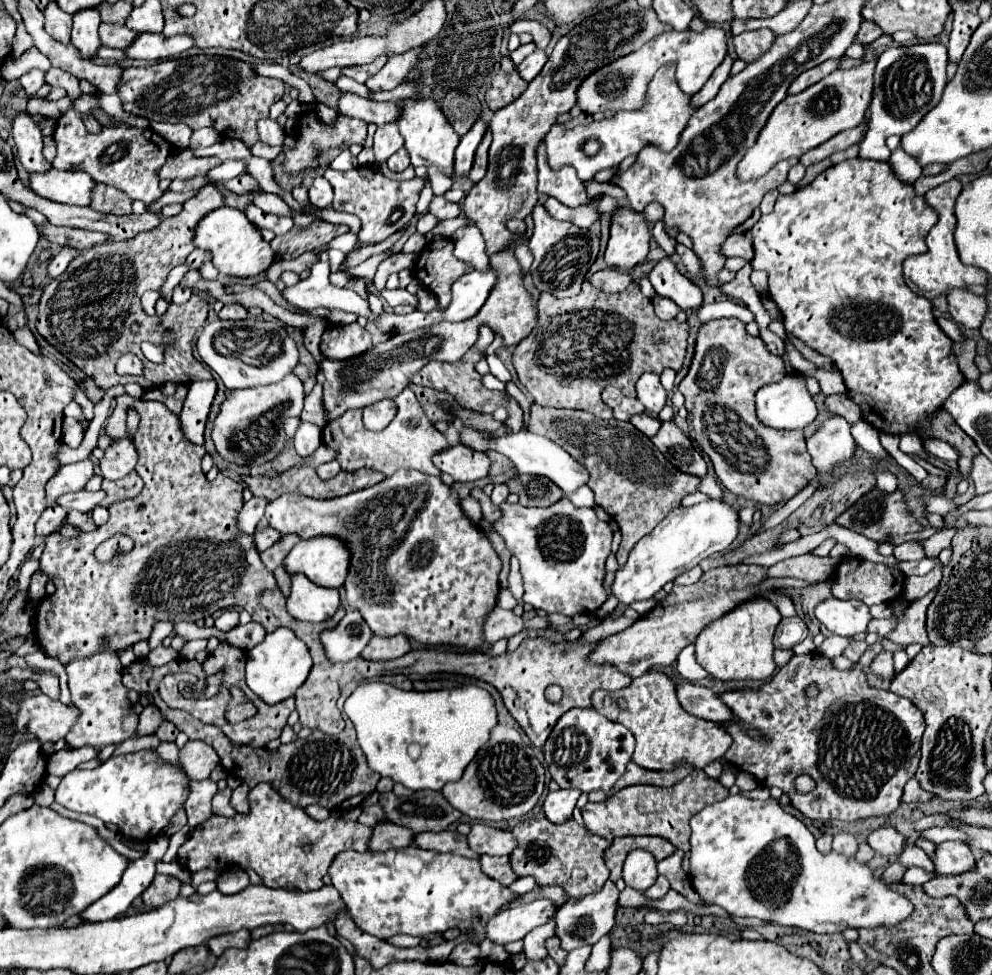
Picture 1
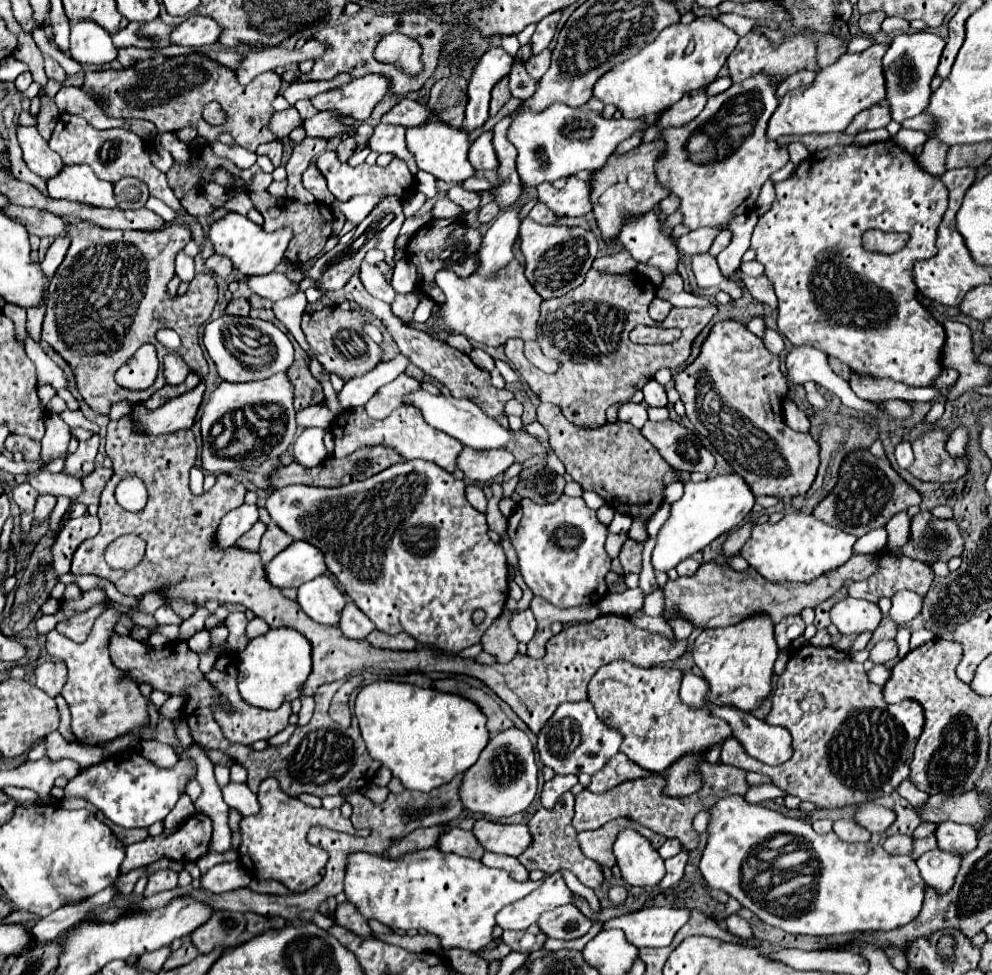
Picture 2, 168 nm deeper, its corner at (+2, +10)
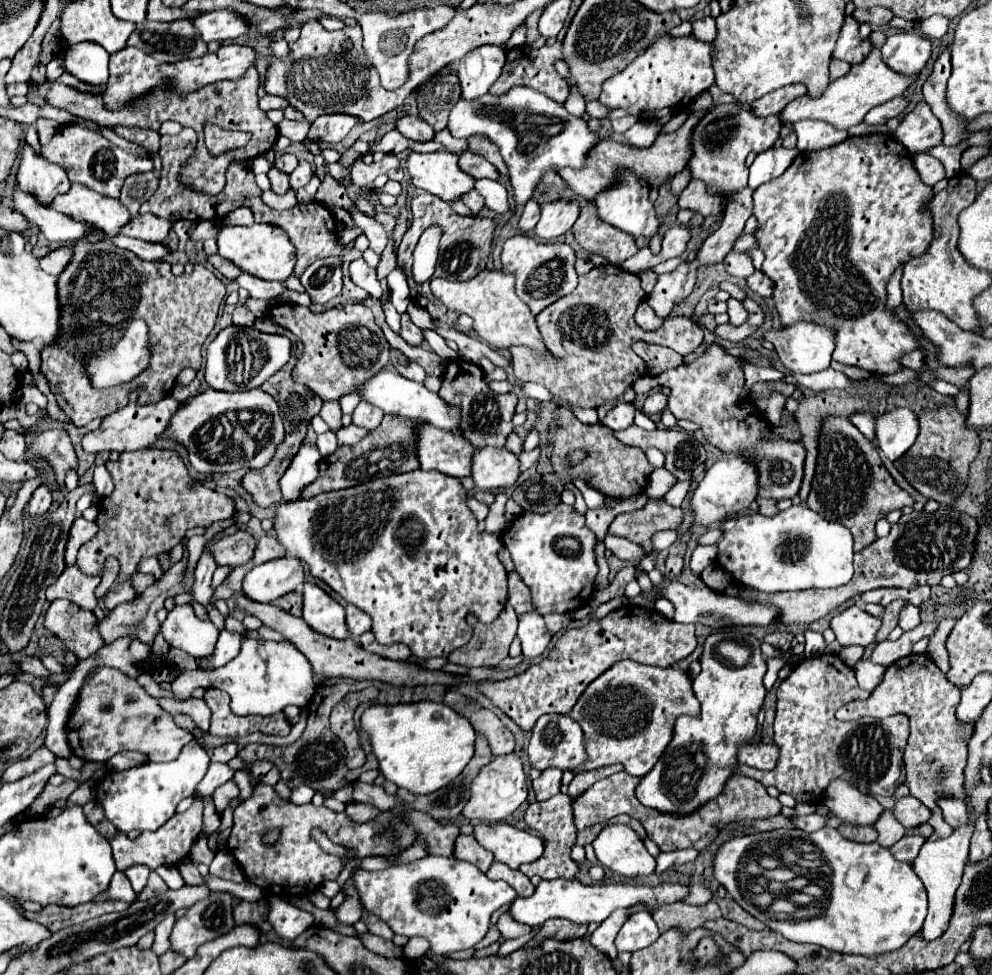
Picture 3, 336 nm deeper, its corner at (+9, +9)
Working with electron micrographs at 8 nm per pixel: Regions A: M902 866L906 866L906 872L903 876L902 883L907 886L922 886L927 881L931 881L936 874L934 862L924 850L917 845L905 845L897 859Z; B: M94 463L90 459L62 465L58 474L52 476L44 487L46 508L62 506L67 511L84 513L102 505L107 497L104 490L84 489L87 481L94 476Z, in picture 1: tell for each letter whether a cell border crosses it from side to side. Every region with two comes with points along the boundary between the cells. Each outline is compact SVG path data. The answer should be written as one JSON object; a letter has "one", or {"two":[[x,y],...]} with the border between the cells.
{"A":{"two":[[906,869],[917,866],[934,875]]},"B":{"two":[[84,489],[63,494],[56,501],[58,505]]}}

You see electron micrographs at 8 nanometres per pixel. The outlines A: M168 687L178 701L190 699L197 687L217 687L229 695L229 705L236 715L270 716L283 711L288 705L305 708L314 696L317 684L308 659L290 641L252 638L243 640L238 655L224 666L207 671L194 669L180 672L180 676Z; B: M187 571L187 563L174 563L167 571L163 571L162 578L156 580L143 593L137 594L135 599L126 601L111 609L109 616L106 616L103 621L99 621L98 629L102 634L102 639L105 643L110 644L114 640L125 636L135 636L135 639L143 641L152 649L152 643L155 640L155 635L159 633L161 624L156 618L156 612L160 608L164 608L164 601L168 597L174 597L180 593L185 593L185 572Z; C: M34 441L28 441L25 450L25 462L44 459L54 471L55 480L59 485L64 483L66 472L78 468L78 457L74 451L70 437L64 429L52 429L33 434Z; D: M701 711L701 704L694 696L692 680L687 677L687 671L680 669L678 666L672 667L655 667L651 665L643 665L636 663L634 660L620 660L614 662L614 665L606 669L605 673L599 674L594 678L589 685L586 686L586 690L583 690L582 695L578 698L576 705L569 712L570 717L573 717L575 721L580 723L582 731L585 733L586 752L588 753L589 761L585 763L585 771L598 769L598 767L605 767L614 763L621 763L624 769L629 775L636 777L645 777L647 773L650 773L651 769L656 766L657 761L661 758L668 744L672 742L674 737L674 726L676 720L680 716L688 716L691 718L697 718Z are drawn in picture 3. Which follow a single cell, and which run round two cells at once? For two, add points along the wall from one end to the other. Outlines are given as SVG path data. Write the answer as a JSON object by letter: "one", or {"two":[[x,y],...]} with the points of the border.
{"A":"one","B":"one","C":"one","D":"one"}

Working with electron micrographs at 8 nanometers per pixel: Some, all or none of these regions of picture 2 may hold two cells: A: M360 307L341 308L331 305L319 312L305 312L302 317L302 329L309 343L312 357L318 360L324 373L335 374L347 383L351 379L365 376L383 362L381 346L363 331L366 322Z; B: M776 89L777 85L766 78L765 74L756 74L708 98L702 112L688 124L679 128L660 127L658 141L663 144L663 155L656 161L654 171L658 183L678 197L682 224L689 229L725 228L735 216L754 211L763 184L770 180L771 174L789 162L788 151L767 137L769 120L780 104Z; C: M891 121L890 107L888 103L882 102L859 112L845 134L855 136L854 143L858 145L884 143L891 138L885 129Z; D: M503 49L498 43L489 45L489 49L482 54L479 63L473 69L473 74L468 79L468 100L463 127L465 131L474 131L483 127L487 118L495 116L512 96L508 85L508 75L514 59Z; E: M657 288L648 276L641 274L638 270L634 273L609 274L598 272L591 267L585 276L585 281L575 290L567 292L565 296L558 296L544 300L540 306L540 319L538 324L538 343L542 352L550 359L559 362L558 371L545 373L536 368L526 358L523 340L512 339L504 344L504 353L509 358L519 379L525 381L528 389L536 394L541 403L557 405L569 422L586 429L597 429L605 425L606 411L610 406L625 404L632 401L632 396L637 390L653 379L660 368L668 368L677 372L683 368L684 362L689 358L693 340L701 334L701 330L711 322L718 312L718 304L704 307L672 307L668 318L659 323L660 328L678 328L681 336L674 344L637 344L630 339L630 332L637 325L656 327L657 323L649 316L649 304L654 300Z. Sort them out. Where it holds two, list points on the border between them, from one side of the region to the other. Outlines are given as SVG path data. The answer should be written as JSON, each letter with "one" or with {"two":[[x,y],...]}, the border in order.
{"A":"one","B":"one","C":{"two":[[884,129],[875,128],[860,131],[855,136]]},"D":{"two":[[507,77],[504,77],[490,91],[488,107],[490,115]]},"E":"one"}

